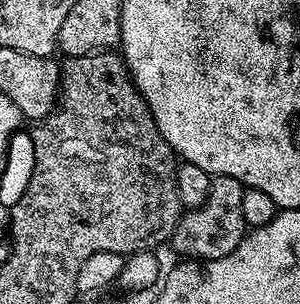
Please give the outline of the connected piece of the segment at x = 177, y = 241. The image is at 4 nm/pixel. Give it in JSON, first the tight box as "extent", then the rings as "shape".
{"extent":[172,177,248,263],"shape":[[[214,177],[206,202],[200,207],[183,212],[178,225],[174,228],[172,246],[174,245],[175,251],[183,253],[186,256],[183,258],[197,259],[202,263],[215,261],[224,255],[232,255],[232,251],[240,247],[242,238],[248,232],[240,203],[243,188],[239,181],[231,177]]]}

